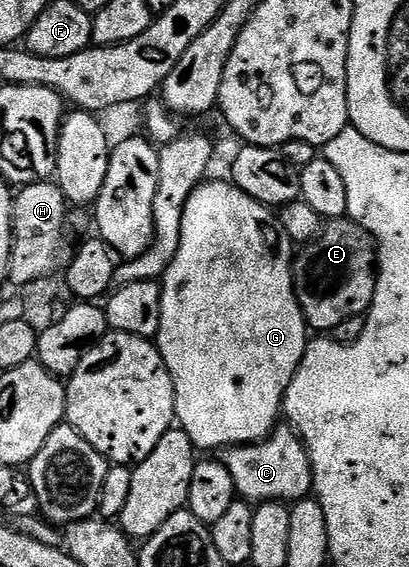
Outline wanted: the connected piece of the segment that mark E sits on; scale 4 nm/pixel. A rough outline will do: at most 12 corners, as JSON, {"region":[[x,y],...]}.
{"region":[[347,218],[294,255],[315,332],[366,315],[377,251]]}

